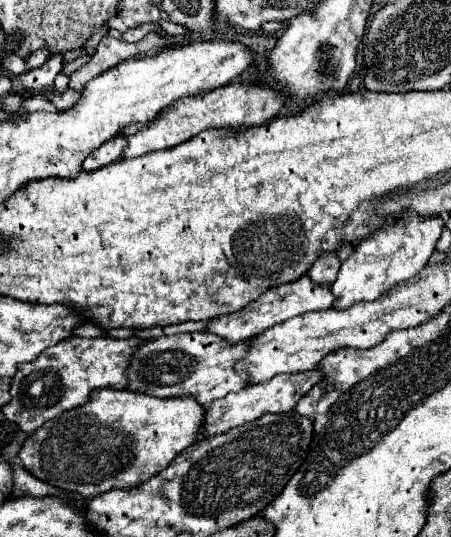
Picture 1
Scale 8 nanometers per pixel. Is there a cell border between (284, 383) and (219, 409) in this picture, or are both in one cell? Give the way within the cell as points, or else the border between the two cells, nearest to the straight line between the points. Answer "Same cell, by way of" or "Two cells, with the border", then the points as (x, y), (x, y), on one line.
Same cell, by way of (222, 402), (216, 406)

